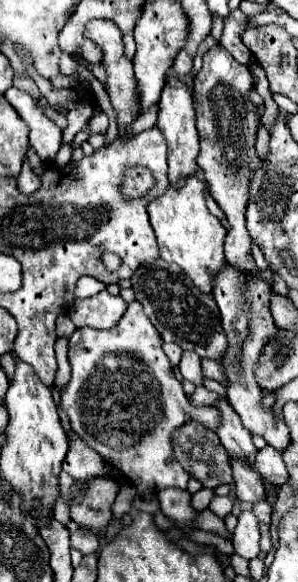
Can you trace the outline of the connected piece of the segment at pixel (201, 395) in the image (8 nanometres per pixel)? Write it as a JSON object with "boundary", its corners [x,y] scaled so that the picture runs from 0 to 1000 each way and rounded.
{"boundary":[[[671,663],[671,667],[658,667],[658,674],[644,680],[631,680],[631,687],[638,687],[638,694],[651,694],[651,701],[671,701],[671,698],[718,698],[732,687],[752,687],[752,684],[725,674],[705,674],[685,663]]]}

